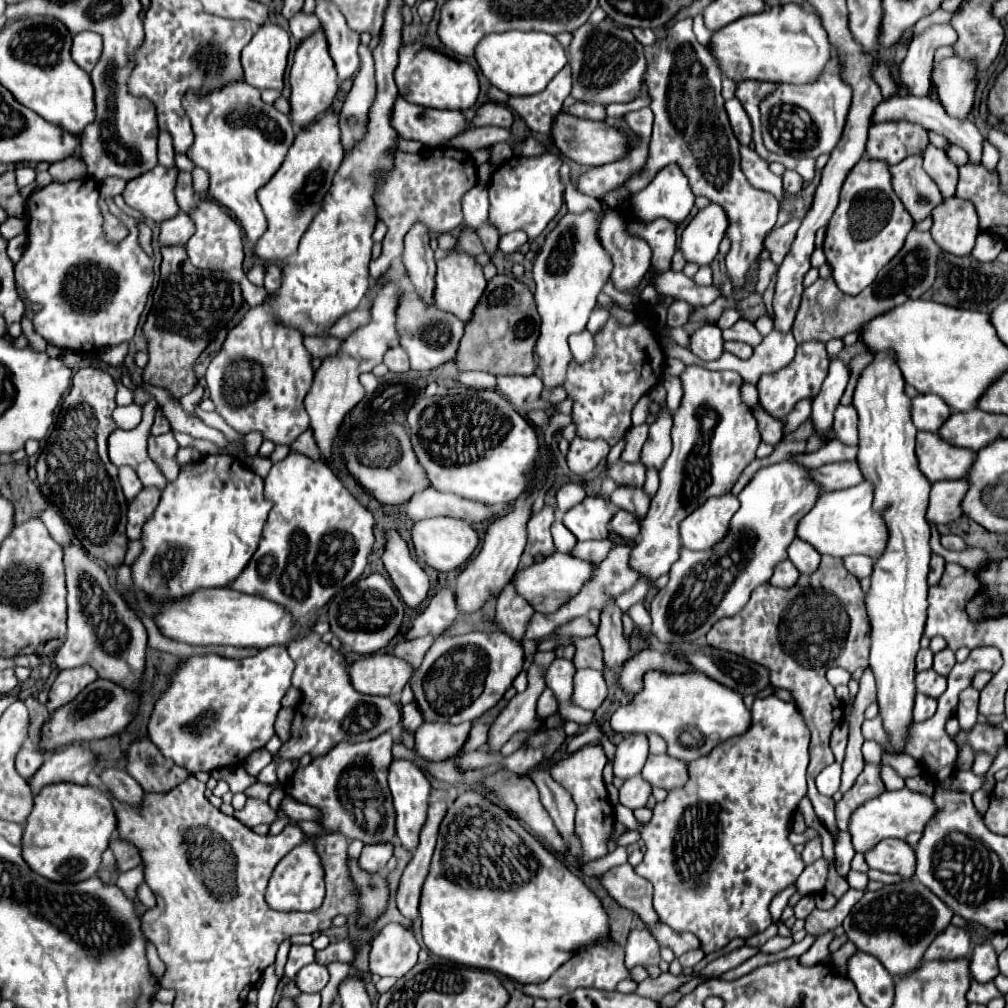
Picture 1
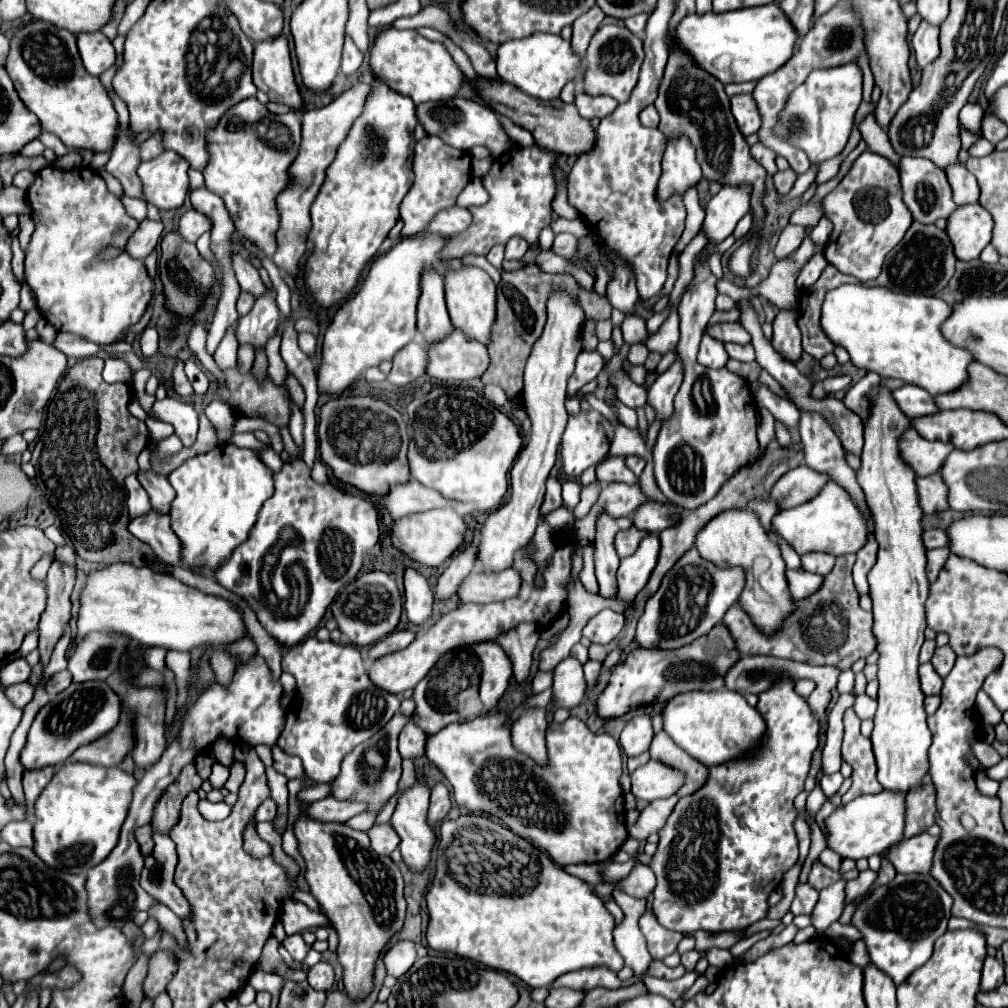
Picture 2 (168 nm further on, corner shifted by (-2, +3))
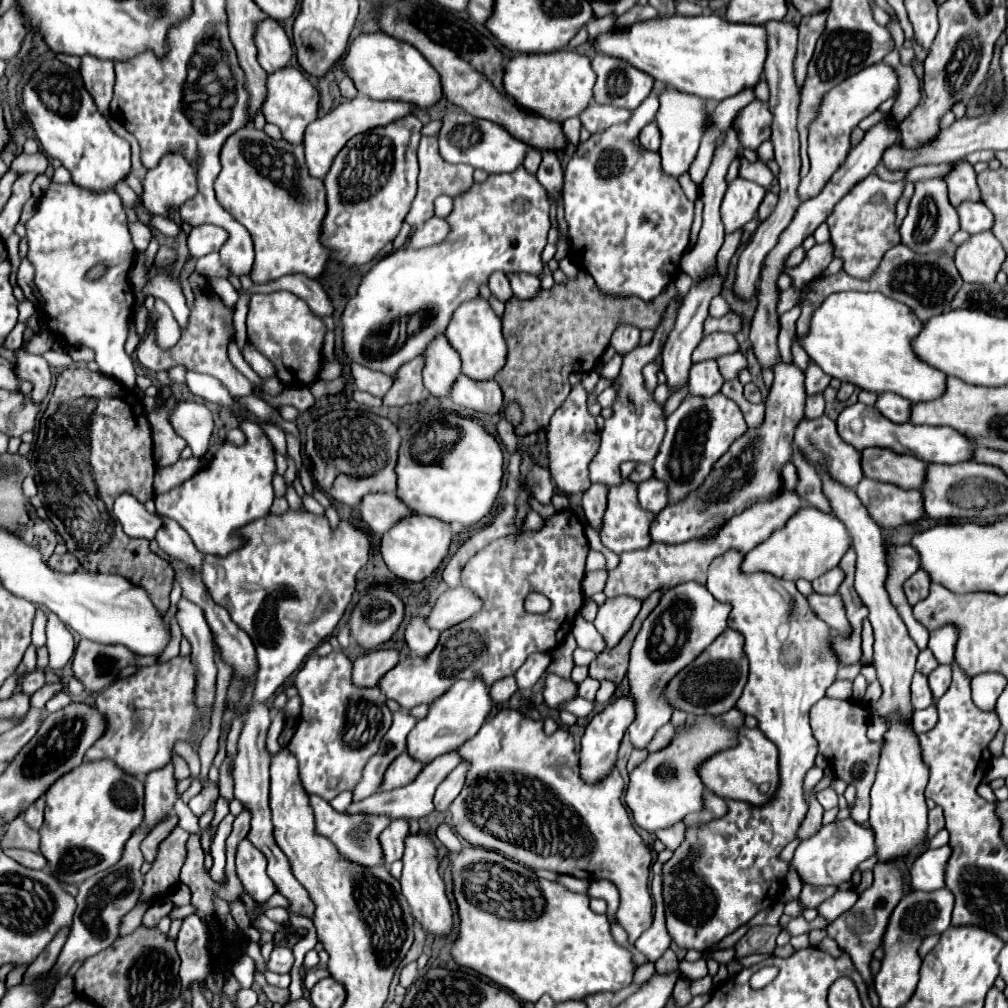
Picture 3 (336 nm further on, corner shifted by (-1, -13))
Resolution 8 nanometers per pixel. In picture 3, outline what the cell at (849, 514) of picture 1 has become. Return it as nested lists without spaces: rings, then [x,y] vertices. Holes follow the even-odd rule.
[[[806,506],[806,508],[800,508],[800,512],[796,512],[782,528],[774,530],[764,542],[752,548],[744,556],[740,570],[744,574],[768,572],[776,578],[784,578],[792,582],[796,582],[798,578],[812,582],[814,578],[838,566],[840,558],[844,556],[848,548],[850,548],[850,536],[846,532],[846,526],[836,516],[824,514],[818,508]]]

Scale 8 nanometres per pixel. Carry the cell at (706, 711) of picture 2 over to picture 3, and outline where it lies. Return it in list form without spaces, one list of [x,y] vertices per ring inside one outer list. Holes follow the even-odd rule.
[[[742,728],[740,744],[736,748],[724,750],[712,756],[708,762],[700,766],[700,778],[704,786],[720,798],[748,802],[752,806],[764,806],[770,802],[778,790],[780,774],[778,774],[778,748],[774,742],[766,738],[766,734],[758,728]]]

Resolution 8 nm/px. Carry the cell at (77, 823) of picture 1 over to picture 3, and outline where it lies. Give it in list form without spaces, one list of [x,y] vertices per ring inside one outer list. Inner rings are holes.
[[[112,760],[82,762],[76,770],[60,776],[46,790],[46,814],[40,828],[40,852],[50,862],[50,874],[64,884],[80,886],[86,878],[114,866],[124,852],[124,844],[144,820],[144,780],[116,768]]]

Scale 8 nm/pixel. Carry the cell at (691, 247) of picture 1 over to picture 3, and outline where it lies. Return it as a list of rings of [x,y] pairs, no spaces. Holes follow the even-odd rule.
[[[734,178],[728,184],[726,196],[722,200],[722,222],[726,232],[734,232],[736,228],[742,228],[746,222],[756,218],[756,210],[766,194],[766,188],[744,180],[744,178]]]

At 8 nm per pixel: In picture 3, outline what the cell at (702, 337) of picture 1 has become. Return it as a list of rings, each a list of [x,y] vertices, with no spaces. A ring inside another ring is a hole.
[[[706,360],[706,362],[692,364],[688,384],[690,384],[690,394],[692,396],[710,398],[710,396],[720,392],[722,384],[724,384],[724,378],[720,376],[720,372],[716,368],[716,362]]]

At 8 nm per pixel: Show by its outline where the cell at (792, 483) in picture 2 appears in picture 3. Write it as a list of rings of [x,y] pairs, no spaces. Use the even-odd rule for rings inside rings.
[[[782,490],[780,496],[768,502],[752,504],[752,508],[744,510],[742,514],[732,516],[714,536],[710,538],[698,538],[690,540],[684,544],[664,544],[664,542],[654,542],[652,548],[644,548],[640,552],[626,552],[620,556],[620,564],[616,570],[610,572],[604,594],[606,598],[616,598],[616,596],[632,596],[638,600],[646,600],[652,592],[656,590],[670,590],[678,584],[684,582],[698,582],[706,584],[708,578],[708,566],[714,558],[726,554],[728,550],[738,550],[742,554],[750,552],[760,540],[766,540],[776,528],[784,526],[790,516],[794,516],[802,506],[802,500],[796,492]]]

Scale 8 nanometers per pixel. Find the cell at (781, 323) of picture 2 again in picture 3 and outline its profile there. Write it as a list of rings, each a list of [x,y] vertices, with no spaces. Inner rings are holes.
[[[776,364],[774,384],[766,398],[766,412],[762,424],[748,428],[744,436],[736,438],[728,452],[712,466],[712,472],[700,488],[690,492],[676,504],[668,504],[652,522],[652,540],[666,544],[680,544],[706,536],[710,530],[722,526],[732,516],[744,512],[756,502],[770,500],[782,490],[782,466],[792,460],[794,430],[804,416],[806,392],[804,374],[796,364]]]

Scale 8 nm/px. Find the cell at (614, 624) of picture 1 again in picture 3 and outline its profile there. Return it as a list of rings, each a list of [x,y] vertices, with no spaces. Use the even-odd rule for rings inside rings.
[[[592,484],[584,494],[582,494],[582,508],[586,518],[590,520],[592,528],[600,528],[600,516],[604,516],[604,504],[606,504],[606,494],[608,486],[606,484]]]

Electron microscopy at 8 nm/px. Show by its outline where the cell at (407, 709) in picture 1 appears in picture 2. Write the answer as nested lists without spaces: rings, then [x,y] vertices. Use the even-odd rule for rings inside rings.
[[[409,720],[405,724],[405,728],[401,730],[401,736],[399,736],[399,752],[403,758],[417,758],[425,752],[425,740],[427,740],[427,734],[413,722]]]

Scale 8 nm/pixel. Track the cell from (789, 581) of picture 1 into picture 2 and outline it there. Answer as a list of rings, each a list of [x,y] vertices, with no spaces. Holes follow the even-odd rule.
[[[803,568],[787,570],[785,578],[787,578],[787,586],[793,598],[807,598],[811,592],[815,592],[821,586],[821,580],[823,580],[823,576],[805,572]]]

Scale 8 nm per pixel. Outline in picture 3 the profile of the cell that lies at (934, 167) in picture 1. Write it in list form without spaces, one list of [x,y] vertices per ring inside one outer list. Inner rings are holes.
[[[964,202],[958,208],[958,216],[960,216],[962,230],[966,230],[968,234],[978,234],[978,232],[992,230],[992,224],[994,224],[994,216],[984,204]]]

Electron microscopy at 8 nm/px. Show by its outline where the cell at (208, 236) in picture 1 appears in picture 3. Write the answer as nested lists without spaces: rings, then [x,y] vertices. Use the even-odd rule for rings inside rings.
[[[286,290],[272,294],[254,294],[250,298],[250,312],[246,326],[248,326],[248,340],[274,364],[276,376],[280,378],[284,388],[306,388],[318,380],[316,374],[322,368],[322,346],[324,346],[326,324],[310,310],[310,306],[302,298]]]

